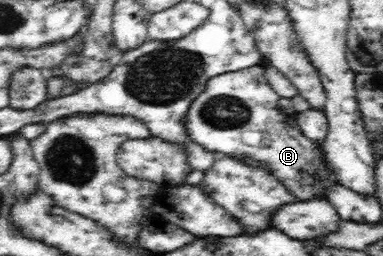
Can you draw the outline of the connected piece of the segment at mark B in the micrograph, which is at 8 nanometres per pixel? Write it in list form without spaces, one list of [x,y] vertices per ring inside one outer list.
[[[264,64],[216,75],[215,78],[210,79],[202,94],[196,96],[190,104],[188,115],[184,117],[184,130],[193,142],[201,145],[205,150],[238,159],[246,157],[262,162],[263,165],[260,167],[274,174],[299,201],[322,200],[319,179],[325,178],[329,171],[325,169],[326,157],[321,155],[321,142],[312,141],[302,133],[297,125],[297,112],[289,98],[281,98],[268,84]]]

